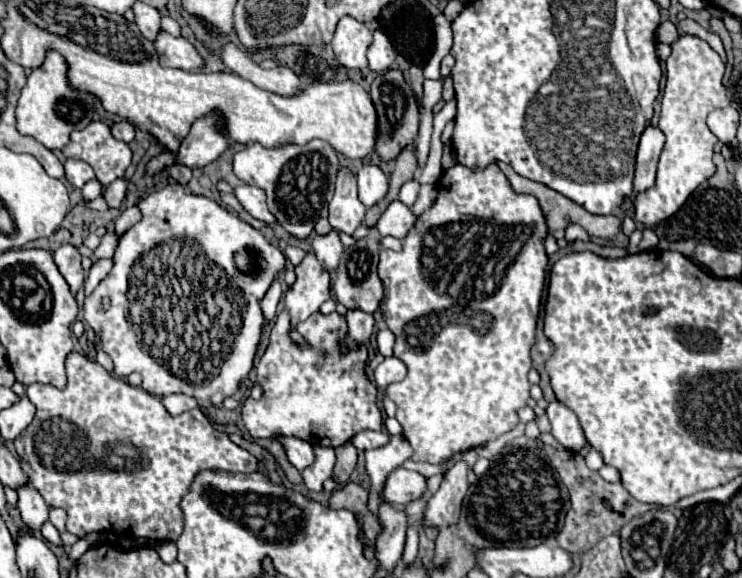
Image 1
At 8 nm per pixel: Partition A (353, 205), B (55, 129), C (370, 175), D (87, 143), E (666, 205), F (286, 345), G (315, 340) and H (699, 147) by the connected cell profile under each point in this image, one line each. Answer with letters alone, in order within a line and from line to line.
A
B
C
D
E H
F G

